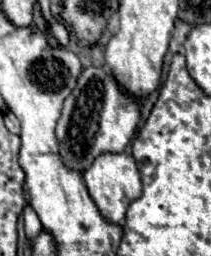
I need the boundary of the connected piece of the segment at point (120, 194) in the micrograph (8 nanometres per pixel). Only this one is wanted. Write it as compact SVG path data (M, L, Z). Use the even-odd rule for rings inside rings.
M123 152L123 154L101 154L99 158L95 158L93 166L85 172L83 180L87 184L89 196L93 198L95 206L105 216L105 220L109 220L111 224L123 226L125 212L127 212L129 204L133 200L137 200L141 196L141 190L143 190L141 176L139 176L139 170L137 170L133 156L129 156L127 152Z

